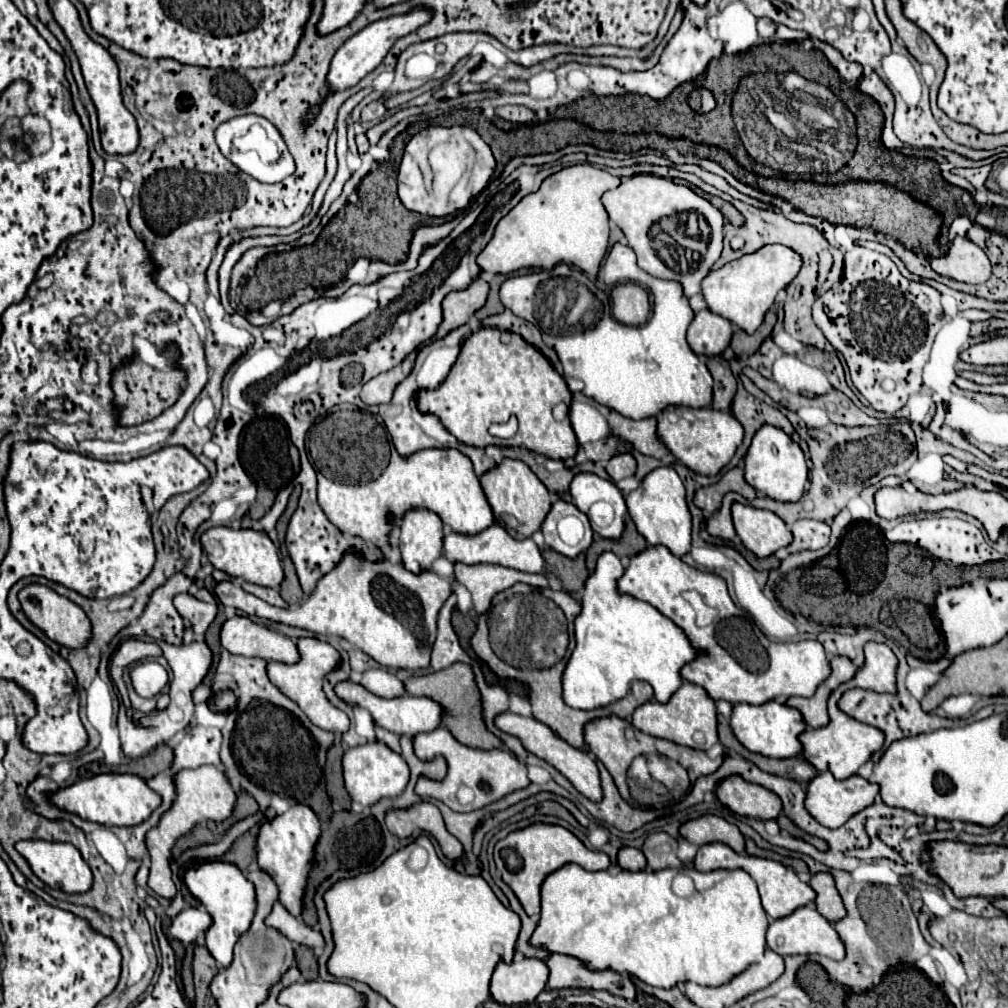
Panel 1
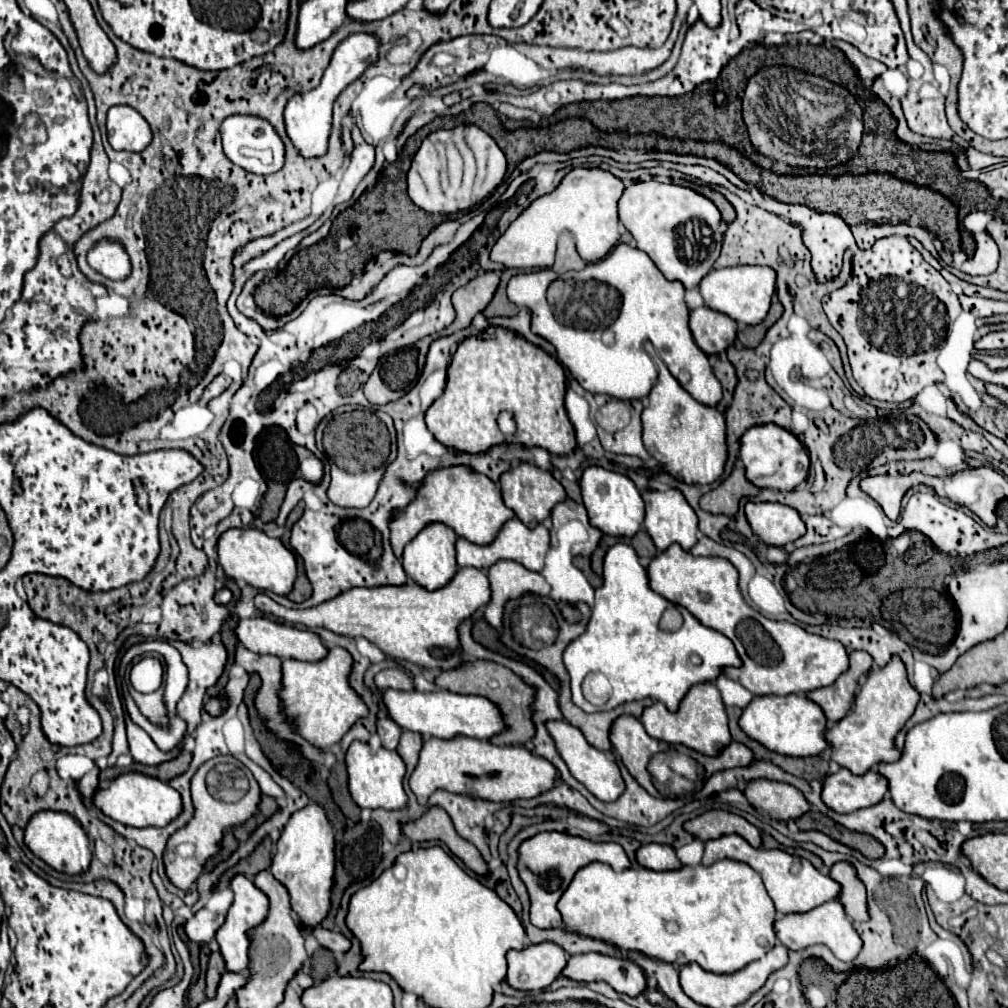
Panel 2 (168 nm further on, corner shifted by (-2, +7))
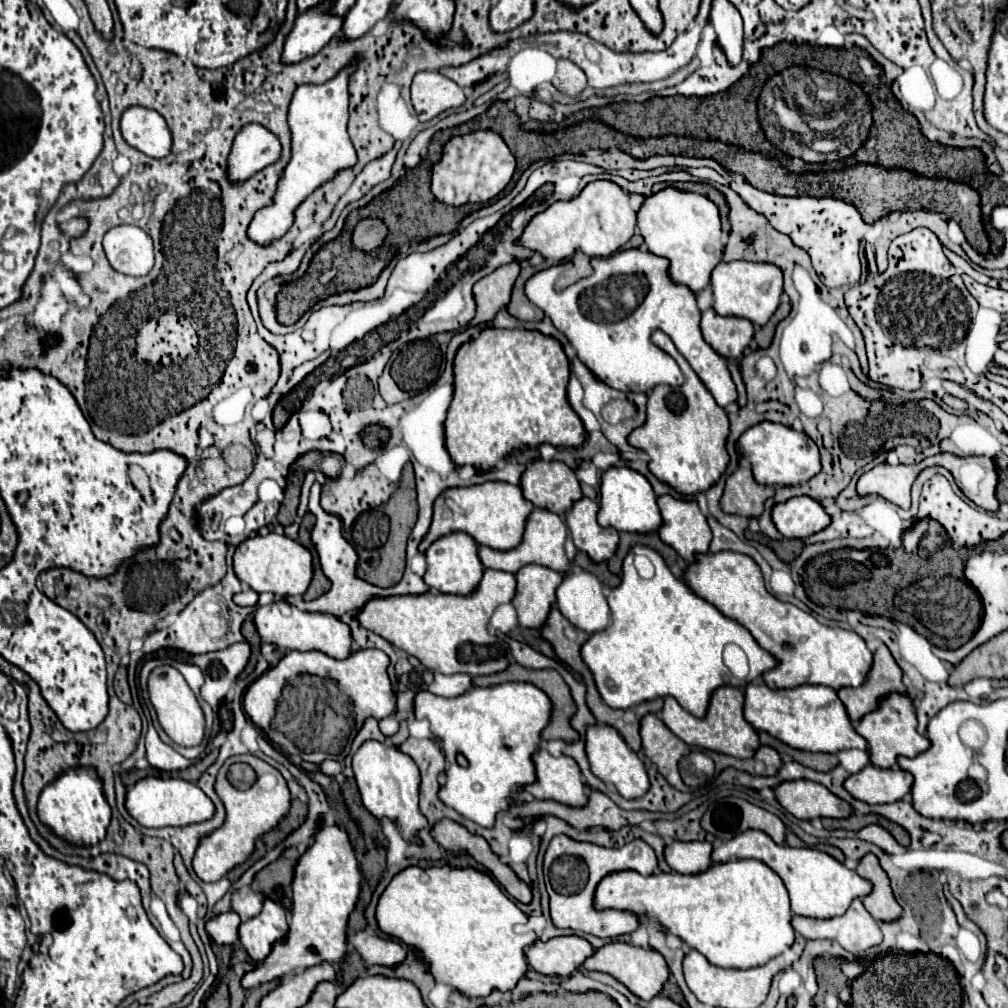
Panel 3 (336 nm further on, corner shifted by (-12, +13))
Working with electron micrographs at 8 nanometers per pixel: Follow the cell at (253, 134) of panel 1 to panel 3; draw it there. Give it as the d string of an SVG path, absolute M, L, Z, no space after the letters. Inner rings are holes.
M245 124L229 154L229 180L247 180L281 158L281 142L263 124Z

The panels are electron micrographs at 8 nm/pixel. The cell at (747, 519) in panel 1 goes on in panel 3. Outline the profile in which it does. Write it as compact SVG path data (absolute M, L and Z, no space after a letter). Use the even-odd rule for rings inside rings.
M795 496L775 504L771 518L785 538L807 538L831 522L823 506L809 496Z

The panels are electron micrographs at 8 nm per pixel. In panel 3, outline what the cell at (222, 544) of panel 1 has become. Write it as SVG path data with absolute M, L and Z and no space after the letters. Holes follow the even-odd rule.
M269 532L265 536L253 534L243 540L233 554L233 568L241 582L249 584L255 592L273 592L277 596L299 596L307 590L313 574L311 552L285 534Z

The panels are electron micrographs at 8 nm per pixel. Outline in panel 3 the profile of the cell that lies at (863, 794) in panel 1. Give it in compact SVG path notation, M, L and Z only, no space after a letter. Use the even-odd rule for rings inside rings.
M869 764L845 780L845 790L865 804L887 804L901 800L911 790L911 782L913 776L897 766L883 770Z

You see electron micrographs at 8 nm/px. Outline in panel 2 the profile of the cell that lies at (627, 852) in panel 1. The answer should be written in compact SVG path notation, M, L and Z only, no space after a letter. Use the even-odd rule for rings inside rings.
M645 844L637 850L637 862L649 870L677 870L681 860L675 854L675 848L667 844Z

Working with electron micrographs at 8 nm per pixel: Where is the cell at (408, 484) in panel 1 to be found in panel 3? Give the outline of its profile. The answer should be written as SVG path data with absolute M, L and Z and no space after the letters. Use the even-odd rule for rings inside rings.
M485 482L473 484L469 488L447 488L433 504L433 524L425 534L425 540L421 540L419 552L425 552L433 540L449 532L467 532L477 544L495 550L511 550L521 542L525 520L531 510L533 504L523 498L521 488L507 482Z

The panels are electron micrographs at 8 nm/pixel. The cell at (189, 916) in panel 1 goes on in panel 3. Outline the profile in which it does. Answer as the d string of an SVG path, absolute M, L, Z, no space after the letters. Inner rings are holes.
M229 910L229 912L223 912L223 914L213 916L213 918L205 924L205 930L207 930L207 934L209 934L217 944L235 944L235 942L239 940L239 936L237 936L239 924L241 924L239 914L235 914L233 910Z

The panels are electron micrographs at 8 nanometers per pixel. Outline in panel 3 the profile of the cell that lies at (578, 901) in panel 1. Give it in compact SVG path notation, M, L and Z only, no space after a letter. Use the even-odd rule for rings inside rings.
M729 860L729 862L723 862L723 864L711 864L705 872L699 872L699 874L679 874L679 872L659 872L659 874L653 874L653 876L641 876L639 872L611 872L609 876L605 876L601 880L601 884L597 884L597 892L593 894L593 906L597 910L621 910L621 912L633 912L637 914L639 918L653 918L657 920L665 932L669 934L675 934L679 936L689 948L693 950L699 950L711 964L715 966L721 966L721 968L753 968L753 966L761 966L765 962L769 962L771 958L775 958L777 954L781 954L783 950L787 950L793 942L795 942L795 932L791 928L791 908L789 908L789 896L787 896L787 890L783 886L783 880L763 862L759 860Z

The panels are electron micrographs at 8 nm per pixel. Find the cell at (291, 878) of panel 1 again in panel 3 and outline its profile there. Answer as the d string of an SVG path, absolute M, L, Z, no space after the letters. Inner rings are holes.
M323 820L317 822L311 846L299 856L295 864L295 878L291 884L293 912L289 916L291 918L289 936L273 944L263 964L257 964L255 970L243 974L241 986L249 990L265 982L297 974L321 962L341 962L345 956L345 942L347 942L347 932L345 932L347 918L359 898L359 886L361 886L361 874L347 832L341 830L337 824L329 826ZM309 948L313 948L315 952L307 952Z

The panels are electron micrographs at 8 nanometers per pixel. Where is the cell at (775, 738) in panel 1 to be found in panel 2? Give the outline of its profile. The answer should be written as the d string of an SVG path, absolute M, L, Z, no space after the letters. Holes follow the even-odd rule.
M787 694L787 696L755 696L739 718L741 730L763 744L765 748L785 754L785 756L817 756L829 748L825 738L827 716L823 708L811 702L805 694Z

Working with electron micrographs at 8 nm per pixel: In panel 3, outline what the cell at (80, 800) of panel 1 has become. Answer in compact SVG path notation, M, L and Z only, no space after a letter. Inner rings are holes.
M147 776L135 782L133 788L127 790L125 796L127 812L147 828L161 828L161 826L187 826L195 822L203 822L213 816L215 806L205 796L205 792L195 784L181 778L155 778Z

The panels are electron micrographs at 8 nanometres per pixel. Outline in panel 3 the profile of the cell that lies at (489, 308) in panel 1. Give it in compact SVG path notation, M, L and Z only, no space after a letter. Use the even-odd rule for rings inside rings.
M523 268L521 276L517 278L517 284L513 286L513 296L511 296L511 302L507 304L507 312L511 316L515 316L517 320L533 320L533 322L537 322L537 320L543 318L543 312L535 304L531 304L527 300L527 296L523 294L523 284L525 284L525 280L529 276L531 276L531 270Z

